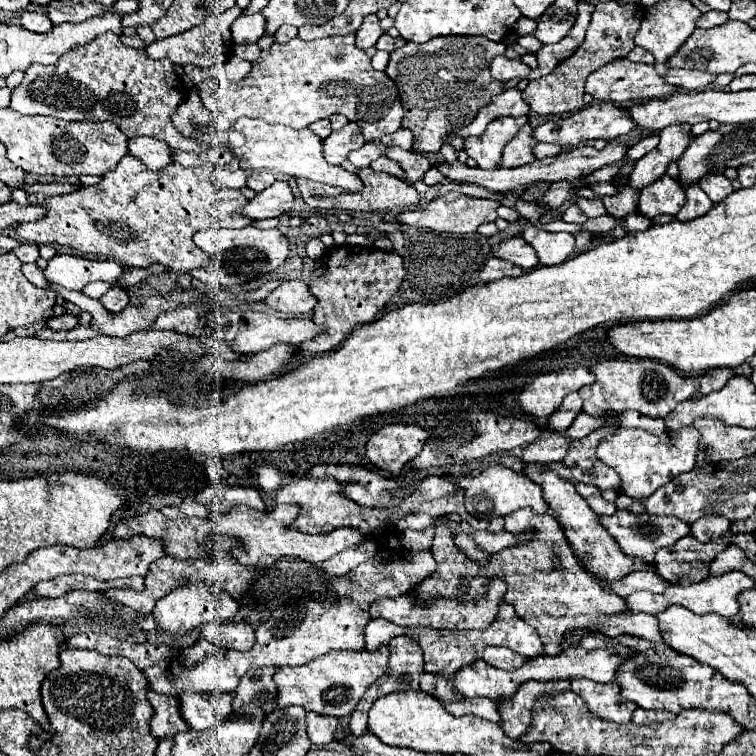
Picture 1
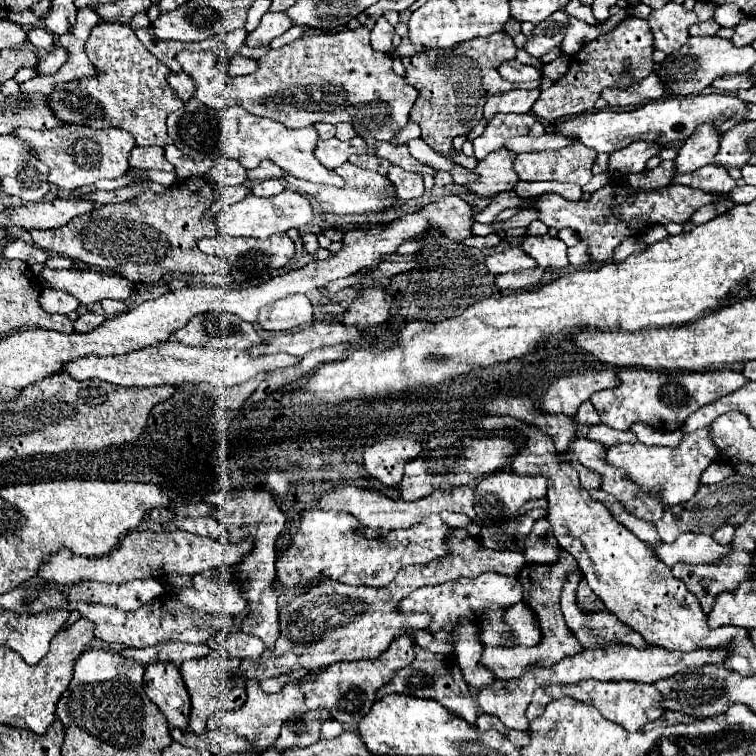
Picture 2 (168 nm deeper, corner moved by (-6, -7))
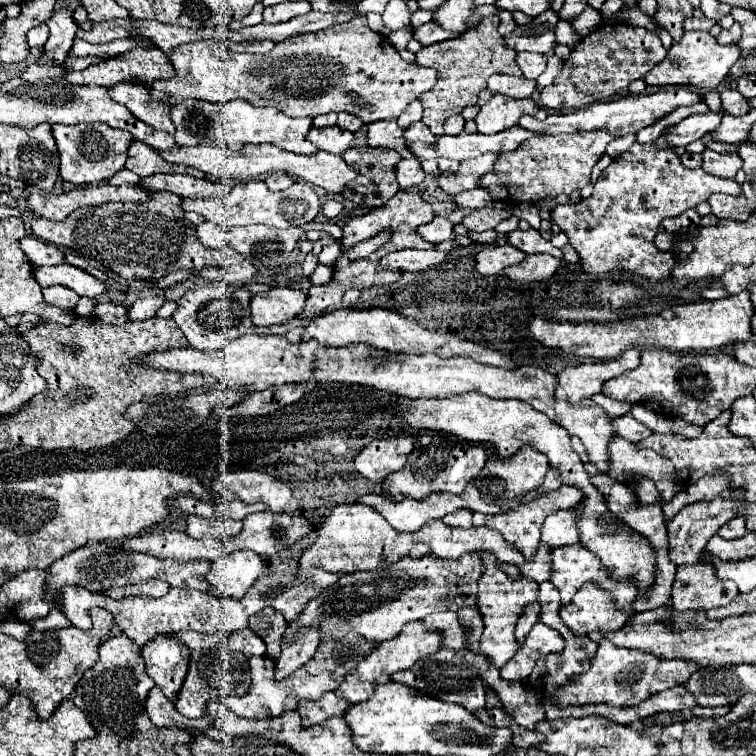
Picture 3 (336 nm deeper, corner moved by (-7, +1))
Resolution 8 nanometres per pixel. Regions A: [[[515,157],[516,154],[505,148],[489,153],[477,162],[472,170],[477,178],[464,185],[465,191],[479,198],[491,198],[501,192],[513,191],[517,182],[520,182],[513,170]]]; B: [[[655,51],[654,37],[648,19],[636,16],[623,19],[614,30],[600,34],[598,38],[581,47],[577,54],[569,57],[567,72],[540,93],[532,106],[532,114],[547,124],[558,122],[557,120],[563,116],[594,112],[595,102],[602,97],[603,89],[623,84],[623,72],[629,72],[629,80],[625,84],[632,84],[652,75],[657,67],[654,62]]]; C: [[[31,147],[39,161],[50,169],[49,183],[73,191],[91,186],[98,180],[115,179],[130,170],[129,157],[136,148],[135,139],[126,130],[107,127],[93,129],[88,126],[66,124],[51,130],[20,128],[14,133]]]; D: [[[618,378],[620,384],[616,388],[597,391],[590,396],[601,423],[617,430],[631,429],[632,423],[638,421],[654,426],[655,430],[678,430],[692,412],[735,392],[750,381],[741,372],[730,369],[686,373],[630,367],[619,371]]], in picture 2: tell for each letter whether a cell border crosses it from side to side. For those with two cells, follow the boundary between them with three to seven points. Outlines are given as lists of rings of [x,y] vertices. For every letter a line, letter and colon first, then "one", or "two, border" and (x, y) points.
A: one
B: one
C: one
D: one

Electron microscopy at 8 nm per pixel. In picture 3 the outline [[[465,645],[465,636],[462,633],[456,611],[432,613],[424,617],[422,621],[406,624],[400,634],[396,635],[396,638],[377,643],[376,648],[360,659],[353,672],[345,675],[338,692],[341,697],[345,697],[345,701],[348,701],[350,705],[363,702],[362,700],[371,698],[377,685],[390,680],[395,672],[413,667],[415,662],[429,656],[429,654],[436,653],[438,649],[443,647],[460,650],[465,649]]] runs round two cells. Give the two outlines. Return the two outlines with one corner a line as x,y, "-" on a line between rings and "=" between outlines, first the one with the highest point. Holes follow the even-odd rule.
439,611
423,618
425,627
437,631
443,639
443,647
451,650
465,649
465,636
456,611
=
422,621
409,622
402,628
400,634
396,635
396,638
377,643
376,648
364,655
353,672
345,675
338,692
340,692
341,697
345,697
345,701
348,701
350,705
368,700
374,693
376,686
390,680
392,674
413,667
413,664
421,658
436,653
438,649
442,648
443,639
437,631
425,627

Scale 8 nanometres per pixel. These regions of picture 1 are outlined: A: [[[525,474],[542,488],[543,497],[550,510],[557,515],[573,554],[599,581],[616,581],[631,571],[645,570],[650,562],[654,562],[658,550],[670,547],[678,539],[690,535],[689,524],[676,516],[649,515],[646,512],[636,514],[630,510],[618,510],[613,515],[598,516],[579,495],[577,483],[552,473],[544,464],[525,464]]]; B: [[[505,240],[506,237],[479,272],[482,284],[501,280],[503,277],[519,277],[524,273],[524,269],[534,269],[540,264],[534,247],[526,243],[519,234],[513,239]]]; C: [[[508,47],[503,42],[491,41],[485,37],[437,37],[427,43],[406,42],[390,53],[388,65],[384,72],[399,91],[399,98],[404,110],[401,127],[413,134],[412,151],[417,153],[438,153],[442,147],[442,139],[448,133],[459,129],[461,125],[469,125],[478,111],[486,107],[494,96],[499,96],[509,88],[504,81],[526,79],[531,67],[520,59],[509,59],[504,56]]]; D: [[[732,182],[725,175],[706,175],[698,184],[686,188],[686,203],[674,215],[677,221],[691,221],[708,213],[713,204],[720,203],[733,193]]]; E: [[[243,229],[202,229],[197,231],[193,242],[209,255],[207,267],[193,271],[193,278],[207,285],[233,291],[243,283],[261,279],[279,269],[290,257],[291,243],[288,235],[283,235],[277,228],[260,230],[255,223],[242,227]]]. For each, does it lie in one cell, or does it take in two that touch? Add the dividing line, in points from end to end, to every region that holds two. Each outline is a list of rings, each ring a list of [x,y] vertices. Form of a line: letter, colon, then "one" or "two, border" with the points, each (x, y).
A: two, border (599, 516), (600, 524), (610, 534), (623, 553), (633, 558), (641, 558), (648, 563)
B: two, border (493, 254), (517, 264), (523, 269)
C: two, border (503, 55), (495, 56), (488, 66), (489, 73), (496, 80), (503, 82)
D: two, border (698, 184), (705, 194), (714, 203)
E: one

